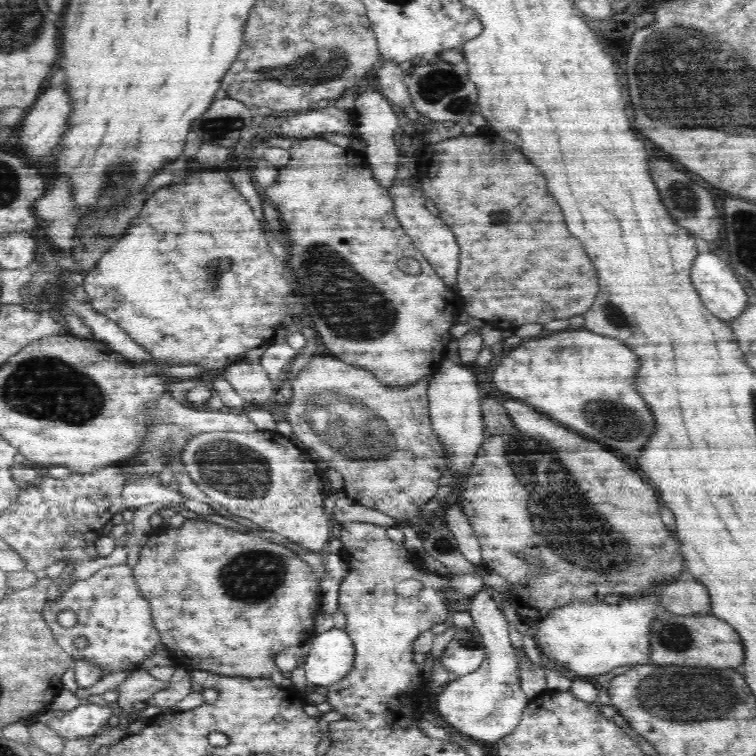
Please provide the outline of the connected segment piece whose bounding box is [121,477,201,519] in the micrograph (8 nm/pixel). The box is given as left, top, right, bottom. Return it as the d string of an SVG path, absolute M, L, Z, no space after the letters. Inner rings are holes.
M158 477L125 484L121 497L126 508L139 509L143 506L150 506L150 504L158 504L158 510L156 510L156 513L158 513L161 509L176 506L177 514L184 516L186 519L196 519L196 517L201 519L201 514L195 515L184 505L186 497L180 495L178 491L171 490L168 486L161 484Z

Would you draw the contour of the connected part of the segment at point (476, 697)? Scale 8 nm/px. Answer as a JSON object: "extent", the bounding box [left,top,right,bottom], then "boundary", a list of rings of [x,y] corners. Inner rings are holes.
{"extent":[438,591,528,742],"boundary":[[[490,591],[476,592],[470,598],[471,604],[468,612],[472,615],[474,630],[481,636],[485,646],[484,662],[480,668],[468,674],[458,676],[456,680],[448,682],[438,694],[438,714],[446,720],[454,730],[460,734],[470,734],[470,738],[484,742],[497,742],[504,735],[512,732],[520,723],[524,710],[528,707],[528,698],[520,686],[520,665],[518,665],[517,650],[513,648],[509,638],[511,625],[506,621],[503,612],[498,609]]]}

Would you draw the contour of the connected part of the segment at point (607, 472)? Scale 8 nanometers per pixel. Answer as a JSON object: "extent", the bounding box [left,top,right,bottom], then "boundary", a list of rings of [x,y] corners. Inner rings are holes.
{"extent":[459,400,684,625],"boundary":[[[506,400],[503,403],[503,407],[509,416],[510,422],[512,422],[513,431],[511,433],[504,433],[508,434],[508,436],[502,436],[502,433],[496,434],[496,436],[492,436],[492,438],[488,438],[484,444],[481,444],[480,450],[478,450],[478,458],[476,458],[476,462],[471,466],[471,469],[468,471],[468,476],[466,476],[466,480],[464,482],[463,487],[461,488],[461,492],[459,494],[459,502],[461,503],[461,510],[463,513],[468,517],[469,525],[471,529],[474,531],[476,538],[479,540],[481,544],[481,562],[482,567],[485,567],[485,572],[496,572],[500,577],[504,578],[504,580],[508,581],[508,583],[512,583],[514,588],[510,588],[510,590],[503,592],[504,599],[508,601],[512,606],[517,609],[518,616],[522,619],[522,622],[526,625],[528,621],[537,621],[542,620],[552,608],[558,608],[562,605],[568,605],[572,602],[592,602],[592,604],[596,604],[596,602],[602,602],[608,594],[622,594],[622,596],[640,596],[640,594],[644,594],[646,590],[654,590],[656,592],[656,588],[660,588],[660,584],[668,584],[668,580],[678,580],[680,576],[682,576],[682,572],[684,572],[684,558],[680,556],[680,544],[678,544],[678,540],[676,540],[676,534],[672,534],[668,528],[666,528],[666,524],[662,522],[662,516],[658,514],[660,512],[660,504],[658,504],[658,500],[656,500],[656,492],[652,492],[652,486],[650,484],[646,484],[636,472],[632,472],[632,468],[626,464],[626,462],[622,462],[620,458],[616,458],[614,454],[610,454],[608,450],[604,450],[602,446],[598,446],[596,442],[590,442],[590,440],[586,440],[586,438],[582,438],[582,436],[578,436],[578,434],[574,434],[574,432],[570,432],[570,430],[566,430],[566,428],[562,428],[562,426],[558,426],[558,424],[554,424],[552,420],[548,420],[548,418],[544,418],[544,416],[540,416],[538,412],[534,412],[530,406],[526,406],[526,404],[522,404],[520,400]],[[520,554],[526,554],[526,556],[531,556],[532,558],[540,558],[540,560],[550,560],[548,562],[548,566],[550,568],[546,568],[547,572],[543,574],[550,574],[550,576],[524,576],[524,574],[530,574],[530,570],[526,568],[522,568],[525,562],[522,558],[518,558]]]}

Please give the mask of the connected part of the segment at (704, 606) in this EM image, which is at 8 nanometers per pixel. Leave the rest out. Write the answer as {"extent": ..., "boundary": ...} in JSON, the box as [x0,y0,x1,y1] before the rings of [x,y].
{"extent":[662,582,710,615],"boundary":[[[674,582],[662,588],[662,604],[670,612],[682,612],[682,615],[710,614],[708,590],[698,582]]]}

